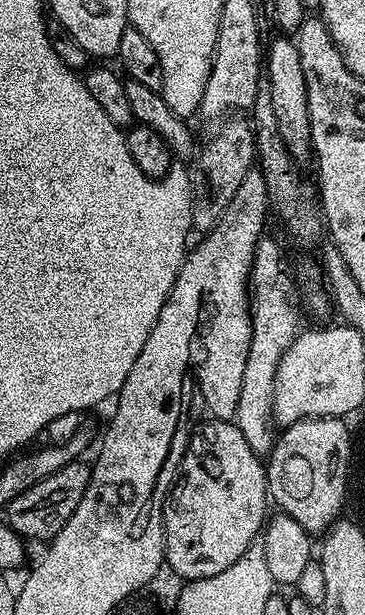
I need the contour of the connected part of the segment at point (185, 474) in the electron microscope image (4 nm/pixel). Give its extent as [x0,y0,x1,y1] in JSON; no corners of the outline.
[163,420,269,580]

